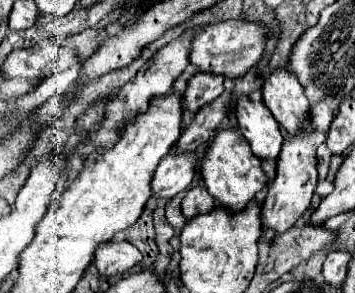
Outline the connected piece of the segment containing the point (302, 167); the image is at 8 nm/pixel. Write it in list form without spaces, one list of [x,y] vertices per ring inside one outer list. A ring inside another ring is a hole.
[[[328,98],[322,102],[312,104],[310,108],[310,122],[306,124],[306,132],[300,136],[290,136],[280,152],[278,158],[278,170],[274,182],[268,184],[268,194],[262,204],[262,232],[274,232],[274,238],[280,234],[288,232],[296,220],[308,210],[316,182],[318,182],[318,172],[316,172],[316,148],[324,142],[328,124],[338,112],[338,100]]]

